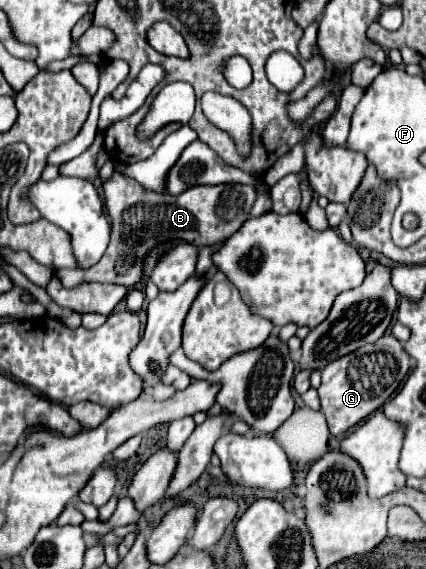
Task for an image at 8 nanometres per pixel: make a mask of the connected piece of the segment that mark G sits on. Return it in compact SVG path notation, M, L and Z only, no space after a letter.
M384 335L374 345L360 347L340 359L328 363L322 371L322 385L318 387L322 413L326 415L332 435L344 435L348 429L358 425L370 413L380 409L402 385L410 371L410 355L394 335Z

